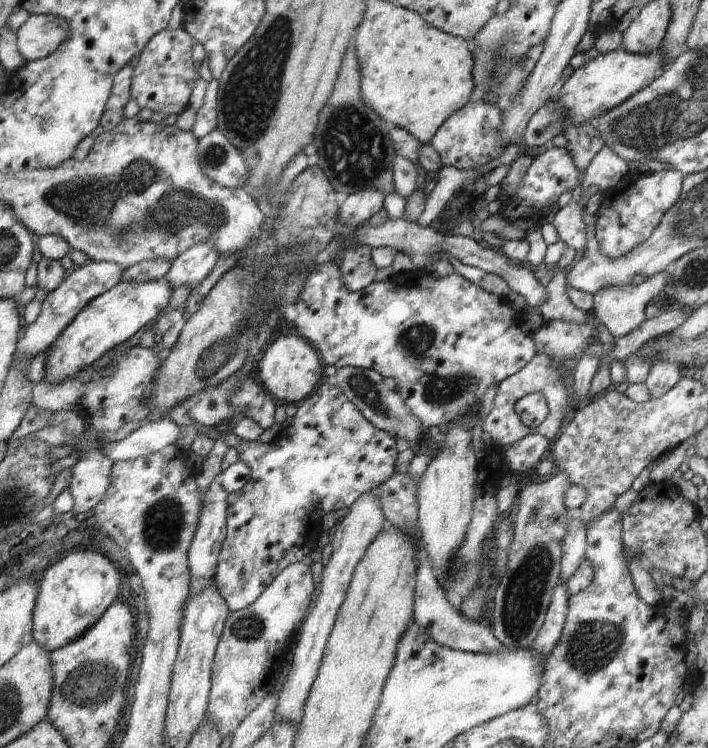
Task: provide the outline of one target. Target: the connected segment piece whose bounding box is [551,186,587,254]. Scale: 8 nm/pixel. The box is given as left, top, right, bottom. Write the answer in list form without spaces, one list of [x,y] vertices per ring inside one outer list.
[[[574,187],[571,201],[557,210],[551,222],[558,232],[558,238],[570,248],[574,248],[578,254],[586,250],[587,228],[582,219],[584,208],[579,204],[582,192],[582,187]]]

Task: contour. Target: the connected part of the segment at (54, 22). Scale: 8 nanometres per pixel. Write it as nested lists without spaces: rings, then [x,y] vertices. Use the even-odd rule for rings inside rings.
[[[30,15],[16,33],[19,53],[27,62],[47,57],[69,37],[67,28],[59,16]]]

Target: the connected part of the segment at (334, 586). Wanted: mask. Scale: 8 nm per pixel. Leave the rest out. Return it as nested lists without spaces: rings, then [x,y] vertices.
[[[376,487],[370,492],[362,494],[349,508],[350,512],[341,518],[340,523],[335,526],[334,534],[331,535],[332,556],[323,568],[320,594],[316,600],[316,606],[312,611],[308,611],[294,637],[292,667],[288,673],[288,680],[284,683],[282,691],[279,692],[275,708],[276,720],[299,723],[303,717],[305,700],[308,698],[312,683],[316,680],[324,656],[324,648],[326,648],[329,634],[332,632],[338,609],[344,602],[356,565],[364,558],[366,549],[383,529],[383,524],[386,522],[381,502],[377,497],[378,489]]]

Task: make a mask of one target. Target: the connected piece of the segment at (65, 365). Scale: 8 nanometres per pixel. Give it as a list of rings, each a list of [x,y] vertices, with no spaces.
[[[165,278],[143,283],[120,281],[107,293],[91,300],[45,350],[43,377],[38,383],[59,385],[74,379],[82,369],[90,367],[109,350],[122,346],[134,333],[169,309],[168,300],[173,291]]]

